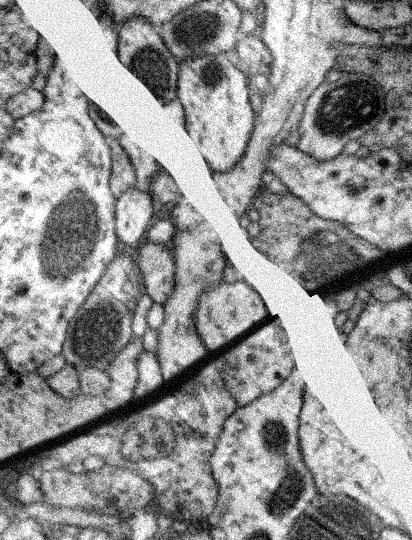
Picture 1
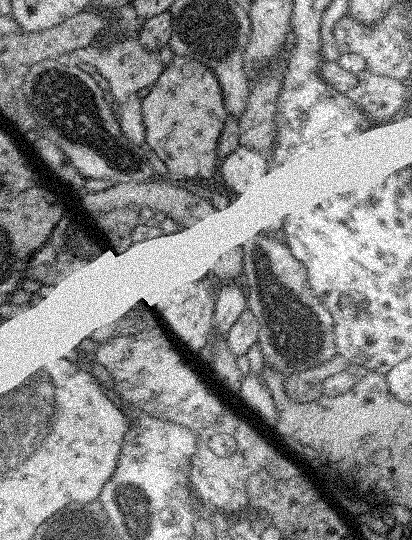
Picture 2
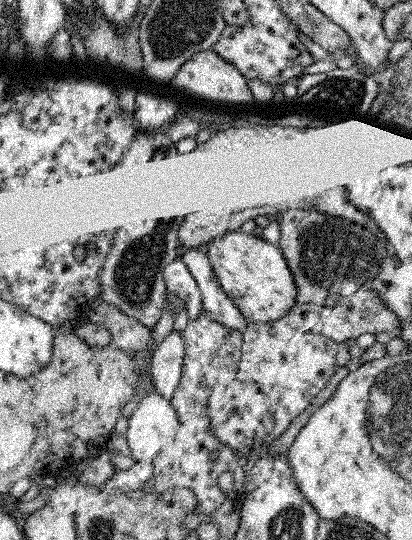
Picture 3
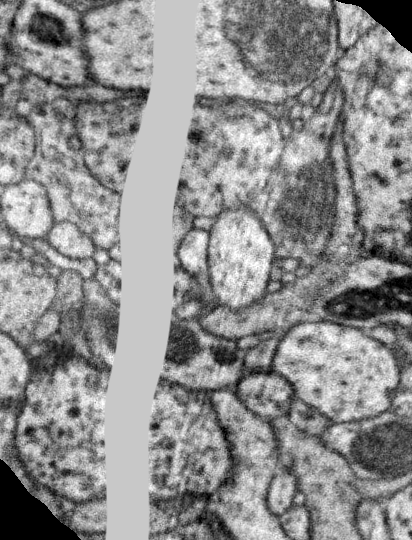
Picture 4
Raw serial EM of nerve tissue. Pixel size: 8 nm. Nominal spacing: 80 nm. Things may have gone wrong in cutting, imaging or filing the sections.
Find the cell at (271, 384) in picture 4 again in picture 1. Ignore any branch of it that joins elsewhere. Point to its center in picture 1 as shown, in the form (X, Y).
(133, 212)

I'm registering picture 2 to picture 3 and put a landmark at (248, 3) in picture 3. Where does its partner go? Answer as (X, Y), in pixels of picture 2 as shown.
(149, 16)

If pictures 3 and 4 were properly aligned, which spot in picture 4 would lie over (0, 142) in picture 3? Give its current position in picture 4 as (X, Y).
(88, 476)

